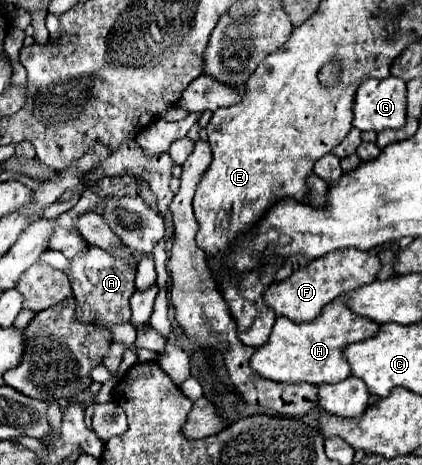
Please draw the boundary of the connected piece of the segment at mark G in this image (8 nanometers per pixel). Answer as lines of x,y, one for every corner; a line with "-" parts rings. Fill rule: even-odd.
400,78
364,80
356,92
354,128
382,132
406,124
406,82

